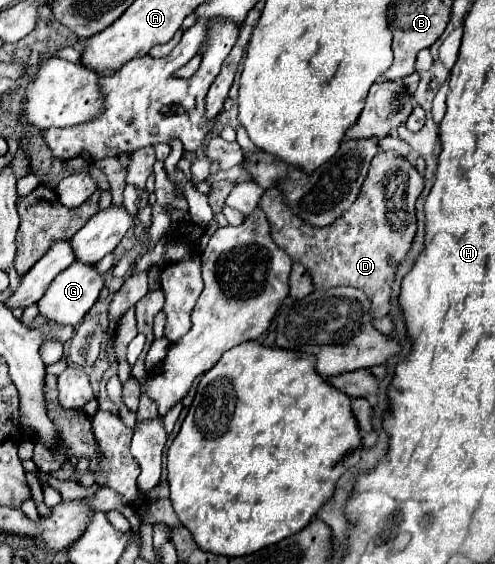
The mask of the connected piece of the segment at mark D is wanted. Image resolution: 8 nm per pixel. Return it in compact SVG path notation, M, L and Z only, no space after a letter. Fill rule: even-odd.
M377 152L355 204L327 228L311 228L311 224L303 224L303 220L287 208L279 188L269 188L259 206L267 214L275 244L283 248L293 262L303 264L311 272L317 290L355 286L371 298L373 316L383 318L391 310L389 298L397 266L411 250L417 232L415 202L421 190L423 178L409 160L397 152Z

